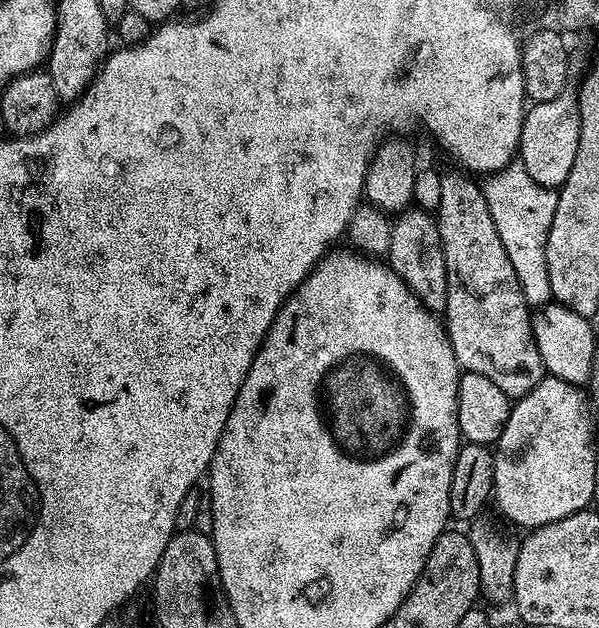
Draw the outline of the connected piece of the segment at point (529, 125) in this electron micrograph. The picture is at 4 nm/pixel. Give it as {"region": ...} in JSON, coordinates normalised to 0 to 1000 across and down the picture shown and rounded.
{"region":[[[950,143],[937,146],[933,156],[920,156],[920,162],[890,166],[878,177],[870,202],[866,260],[900,296],[930,303],[947,290],[947,277],[953,264],[960,264],[960,239],[967,239],[968,199],[963,154]]]}

